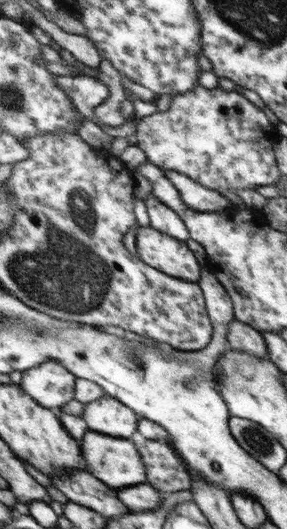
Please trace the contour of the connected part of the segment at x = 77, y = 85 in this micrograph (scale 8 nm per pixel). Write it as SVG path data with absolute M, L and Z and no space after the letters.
M58 76L58 83L70 92L70 97L78 112L86 119L92 120L99 127L104 126L104 122L96 118L95 109L112 95L108 84L92 76Z

